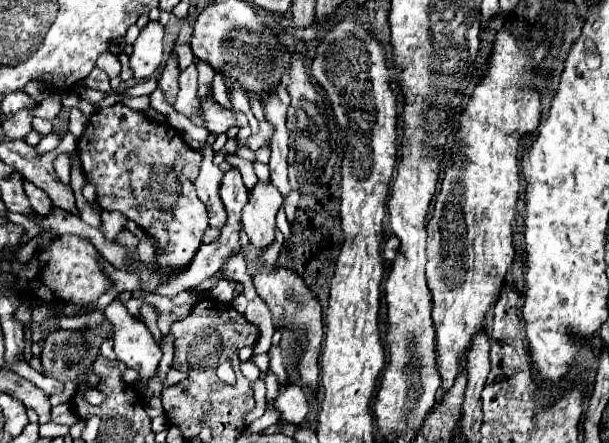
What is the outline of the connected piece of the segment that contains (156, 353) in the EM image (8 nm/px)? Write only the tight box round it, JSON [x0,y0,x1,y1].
[106,299,160,393]

